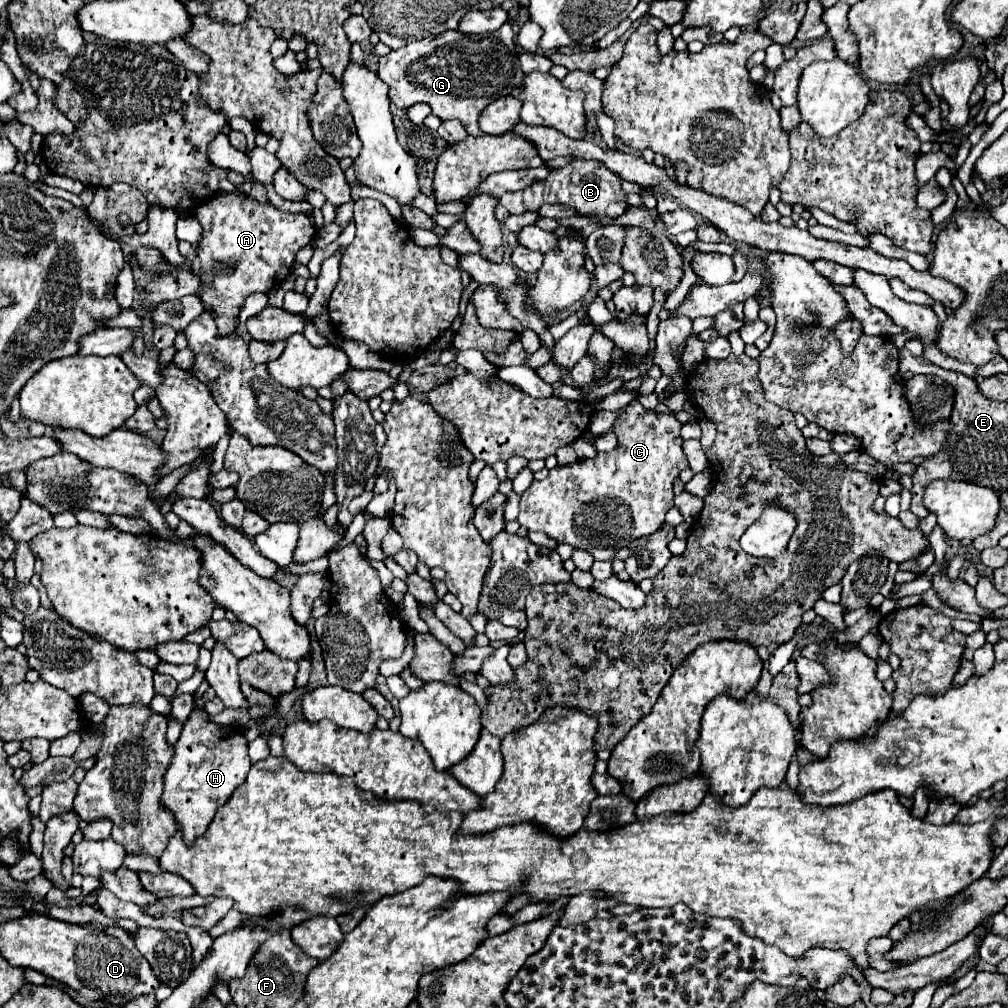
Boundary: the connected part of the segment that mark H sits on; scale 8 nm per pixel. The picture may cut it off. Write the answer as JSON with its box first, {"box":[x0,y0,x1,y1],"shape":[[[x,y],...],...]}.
{"box":[162,708,252,844],"shape":[[[194,708],[190,720],[182,726],[182,734],[174,746],[176,754],[164,776],[162,804],[176,814],[178,828],[184,832],[186,844],[206,832],[216,810],[226,804],[230,794],[246,780],[252,766],[248,756],[248,740],[242,728],[222,726],[208,718],[208,712]]]}

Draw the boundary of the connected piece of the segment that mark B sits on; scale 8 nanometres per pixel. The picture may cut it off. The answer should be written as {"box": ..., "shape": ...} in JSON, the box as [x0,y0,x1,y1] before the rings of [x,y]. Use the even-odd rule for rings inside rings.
{"box":[500,160,626,216],"shape":[[[572,160],[564,168],[552,170],[550,176],[542,182],[532,184],[530,188],[518,190],[518,192],[508,192],[500,196],[500,204],[510,212],[510,214],[524,214],[528,210],[538,210],[542,204],[568,204],[576,208],[578,214],[582,216],[620,216],[626,212],[626,192],[622,190],[622,178],[614,176],[614,172],[606,172],[598,160]]]}

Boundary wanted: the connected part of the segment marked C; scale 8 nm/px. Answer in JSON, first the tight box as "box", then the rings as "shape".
{"box":[520,400,688,560],"shape":[[[638,400],[630,402],[614,420],[618,438],[614,450],[598,452],[592,460],[556,466],[548,478],[530,484],[520,498],[520,526],[582,548],[596,560],[614,560],[620,548],[654,534],[664,524],[664,514],[674,506],[672,484],[688,468],[680,428],[674,414],[658,414],[646,410]]]}

